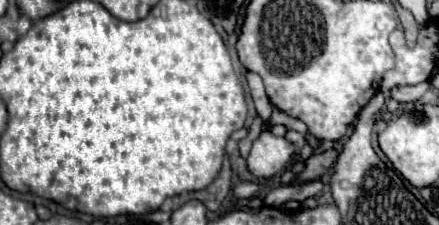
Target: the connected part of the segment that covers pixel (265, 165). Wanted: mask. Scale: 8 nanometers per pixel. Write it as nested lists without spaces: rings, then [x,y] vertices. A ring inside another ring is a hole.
[[[268,129],[262,131],[262,135],[254,141],[246,163],[254,177],[266,179],[274,177],[276,173],[282,173],[292,155],[294,155],[294,145],[284,137],[272,135]]]

